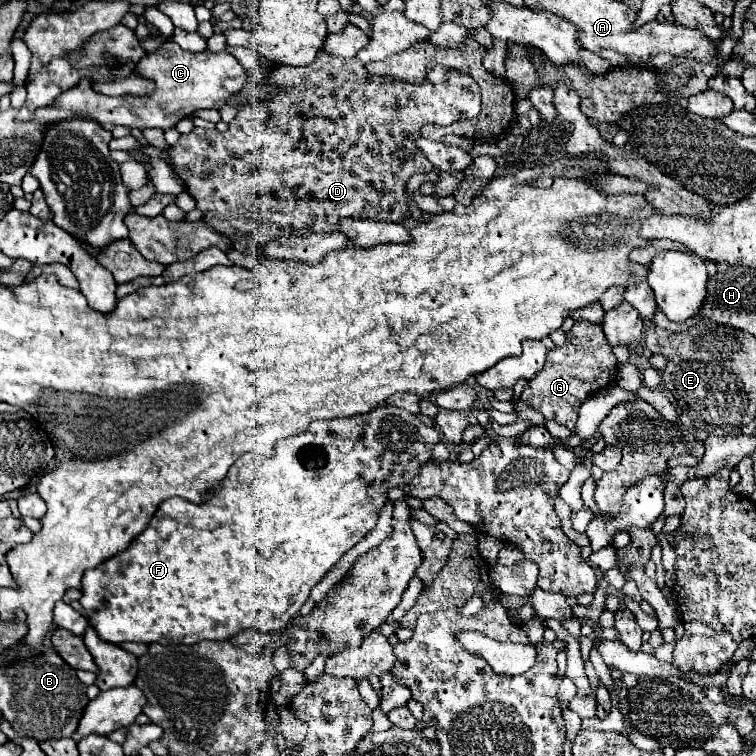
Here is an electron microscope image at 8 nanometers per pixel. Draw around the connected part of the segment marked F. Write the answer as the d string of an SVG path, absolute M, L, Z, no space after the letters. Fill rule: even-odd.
M379 406L367 414L353 416L353 418L337 418L337 420L317 420L313 422L303 434L279 440L275 444L273 456L261 456L257 452L245 452L231 468L229 476L225 478L219 488L213 490L201 504L191 504L181 498L169 498L159 506L155 516L151 518L149 526L133 538L125 552L111 556L97 568L91 568L83 576L81 588L81 606L85 608L85 616L89 624L97 630L97 636L111 644L123 642L143 642L143 644L197 644L201 640L227 640L235 634L255 628L255 630L285 630L291 620L297 616L299 608L307 602L311 588L341 560L341 556L351 550L359 540L367 536L377 524L379 510L387 502L387 490L399 488L401 484L409 484L417 474L421 464L431 458L431 448L439 442L439 434L435 428L425 426L419 422L411 412L393 408L393 406Z

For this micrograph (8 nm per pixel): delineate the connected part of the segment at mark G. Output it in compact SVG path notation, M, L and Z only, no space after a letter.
M575 322L573 328L567 332L565 346L555 346L547 352L545 368L541 368L541 372L537 372L537 376L533 376L533 380L529 380L523 390L523 402L545 414L547 420L565 424L573 432L581 402L615 382L615 372L617 360L603 336L601 326L589 322Z

